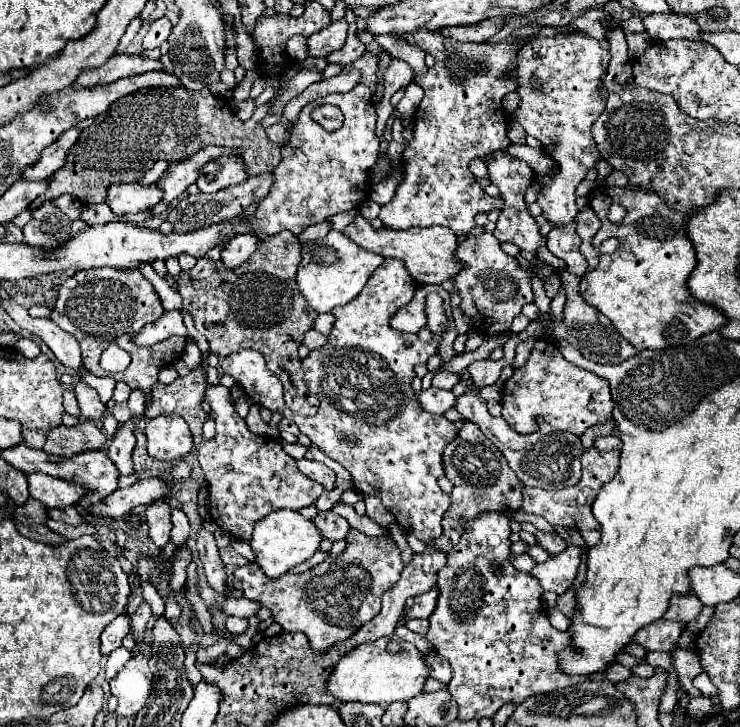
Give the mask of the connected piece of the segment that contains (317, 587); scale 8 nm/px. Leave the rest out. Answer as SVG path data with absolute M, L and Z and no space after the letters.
M351 528L345 540L345 550L333 562L321 562L303 574L283 574L275 580L267 578L257 564L247 564L233 572L233 586L243 590L249 600L267 606L283 630L301 630L315 650L327 650L379 614L381 596L403 570L401 552L391 534L365 536Z

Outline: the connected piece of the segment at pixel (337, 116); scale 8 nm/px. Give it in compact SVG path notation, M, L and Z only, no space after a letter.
M321 106L319 110L313 112L313 118L327 130L335 130L343 126L343 114L333 112L333 106Z

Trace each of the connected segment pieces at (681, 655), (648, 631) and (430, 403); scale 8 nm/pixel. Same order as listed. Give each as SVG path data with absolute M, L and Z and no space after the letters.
M675 648L675 650L671 652L671 664L673 664L675 672L677 672L677 678L679 678L681 686L689 692L689 696L693 696L693 698L703 696L701 690L697 690L697 688L693 686L693 678L703 672L701 666L699 666L697 652L695 652L695 650Z
M657 620L653 624L643 626L641 630L637 630L637 634L633 636L633 642L643 646L645 650L659 650L659 652L671 652L679 640L683 632L683 624L681 622L671 622L671 620Z
M429 388L419 394L419 402L421 402L421 408L431 414L445 414L455 404L455 394L451 390Z

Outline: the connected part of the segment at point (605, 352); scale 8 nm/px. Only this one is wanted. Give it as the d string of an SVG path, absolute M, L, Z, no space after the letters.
M563 272L561 274L561 280L563 280L563 288L565 288L565 294L567 294L567 304L565 304L565 318L561 324L553 324L553 330L551 334L559 340L567 340L573 348L581 350L581 354L587 358L587 360L593 360L597 364L619 364L631 356L637 354L637 350L625 340L621 338L621 334L615 330L615 326L611 324L611 320L601 314L595 306L587 304L581 296L579 296L579 278L575 274L569 274L569 272Z

